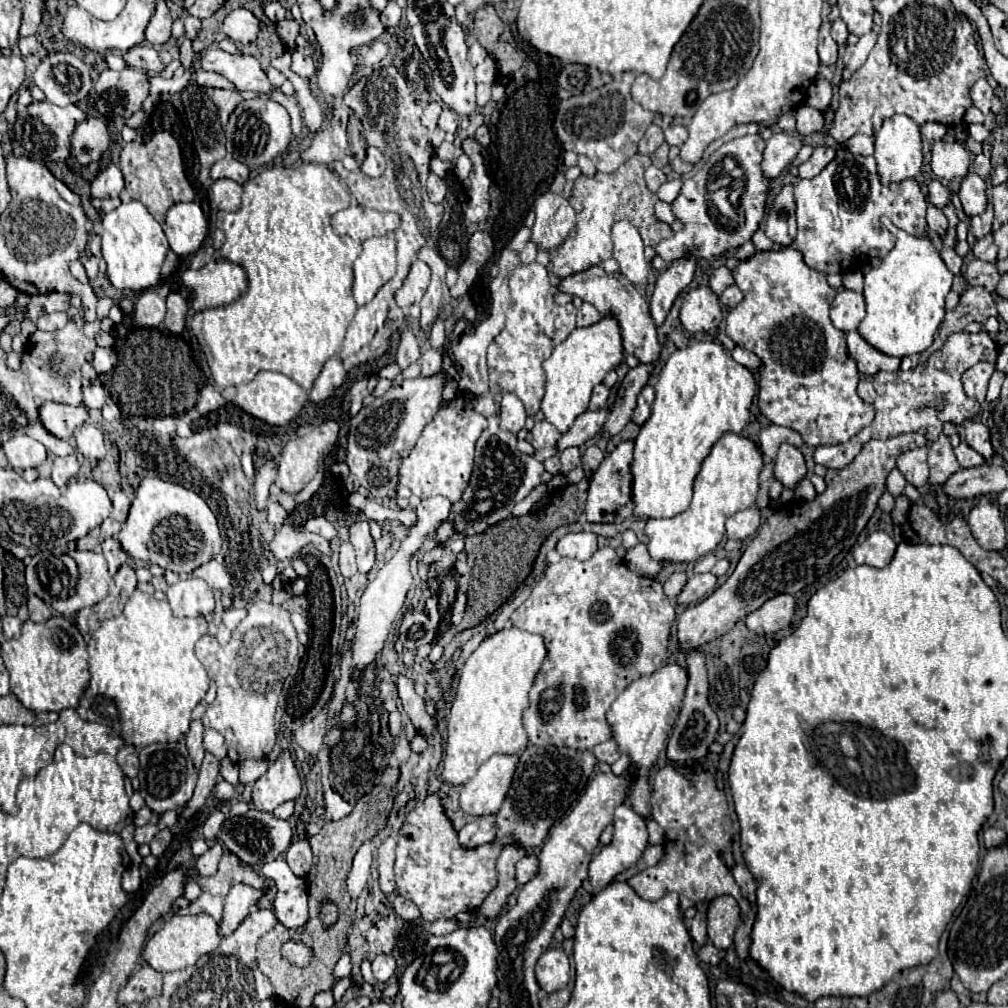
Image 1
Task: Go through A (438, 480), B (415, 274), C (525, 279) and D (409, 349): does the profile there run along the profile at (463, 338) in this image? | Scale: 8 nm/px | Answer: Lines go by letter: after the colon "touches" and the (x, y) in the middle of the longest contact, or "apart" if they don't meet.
A: touches (469, 392)
B: apart
C: touches (502, 328)
D: apart

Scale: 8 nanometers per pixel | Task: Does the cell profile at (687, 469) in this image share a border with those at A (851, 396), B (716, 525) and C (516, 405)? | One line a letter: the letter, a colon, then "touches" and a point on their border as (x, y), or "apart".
A: touches (756, 388)
B: touches (695, 478)
C: apart

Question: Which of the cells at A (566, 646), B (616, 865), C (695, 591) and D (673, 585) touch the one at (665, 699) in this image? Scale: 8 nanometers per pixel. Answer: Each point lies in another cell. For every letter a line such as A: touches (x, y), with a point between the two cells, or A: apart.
A: touches (623, 690)
B: touches (635, 811)
C: apart
D: apart

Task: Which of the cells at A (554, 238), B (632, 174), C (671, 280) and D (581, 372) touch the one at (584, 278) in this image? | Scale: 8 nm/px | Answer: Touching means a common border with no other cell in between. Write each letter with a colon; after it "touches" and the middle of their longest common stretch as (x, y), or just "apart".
A: apart
B: touches (577, 272)
C: touches (651, 313)
D: touches (619, 326)

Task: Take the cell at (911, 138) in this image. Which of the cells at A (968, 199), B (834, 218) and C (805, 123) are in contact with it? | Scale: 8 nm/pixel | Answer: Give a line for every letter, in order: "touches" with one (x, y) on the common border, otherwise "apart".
A: apart
B: touches (881, 179)
C: apart

